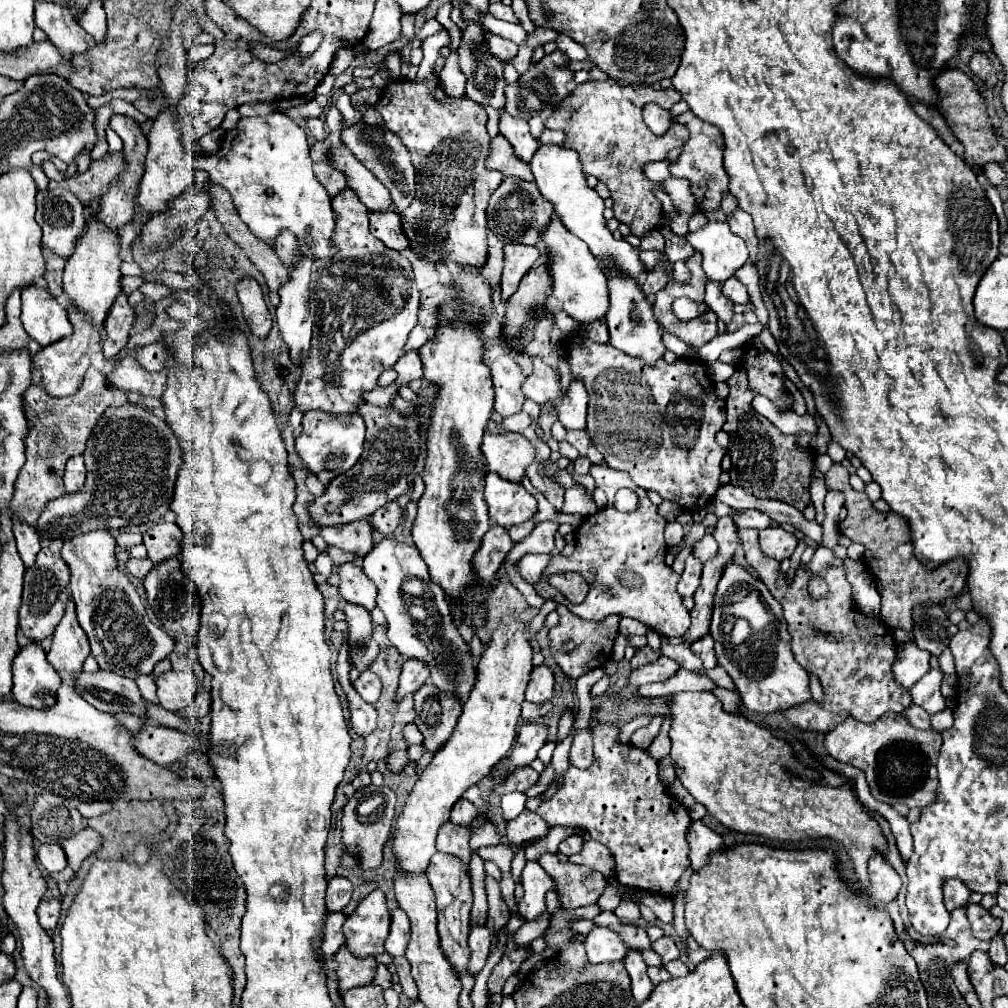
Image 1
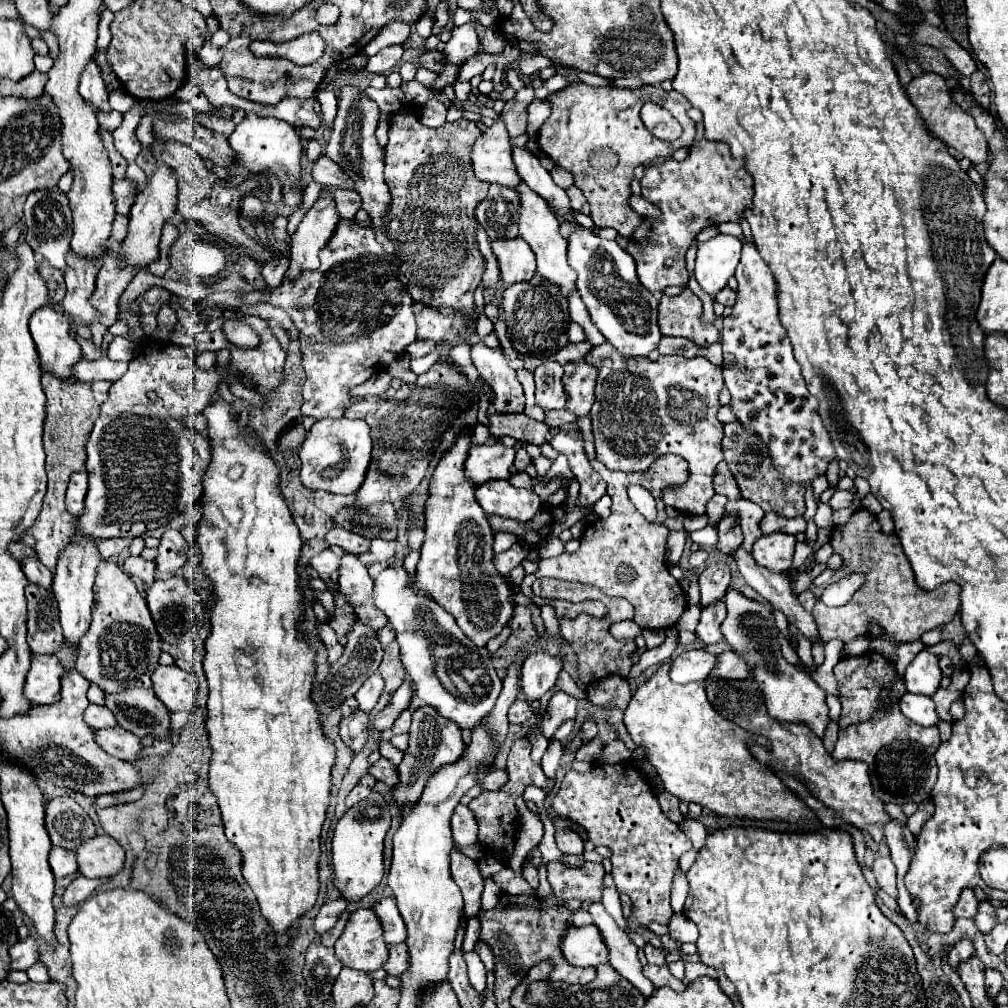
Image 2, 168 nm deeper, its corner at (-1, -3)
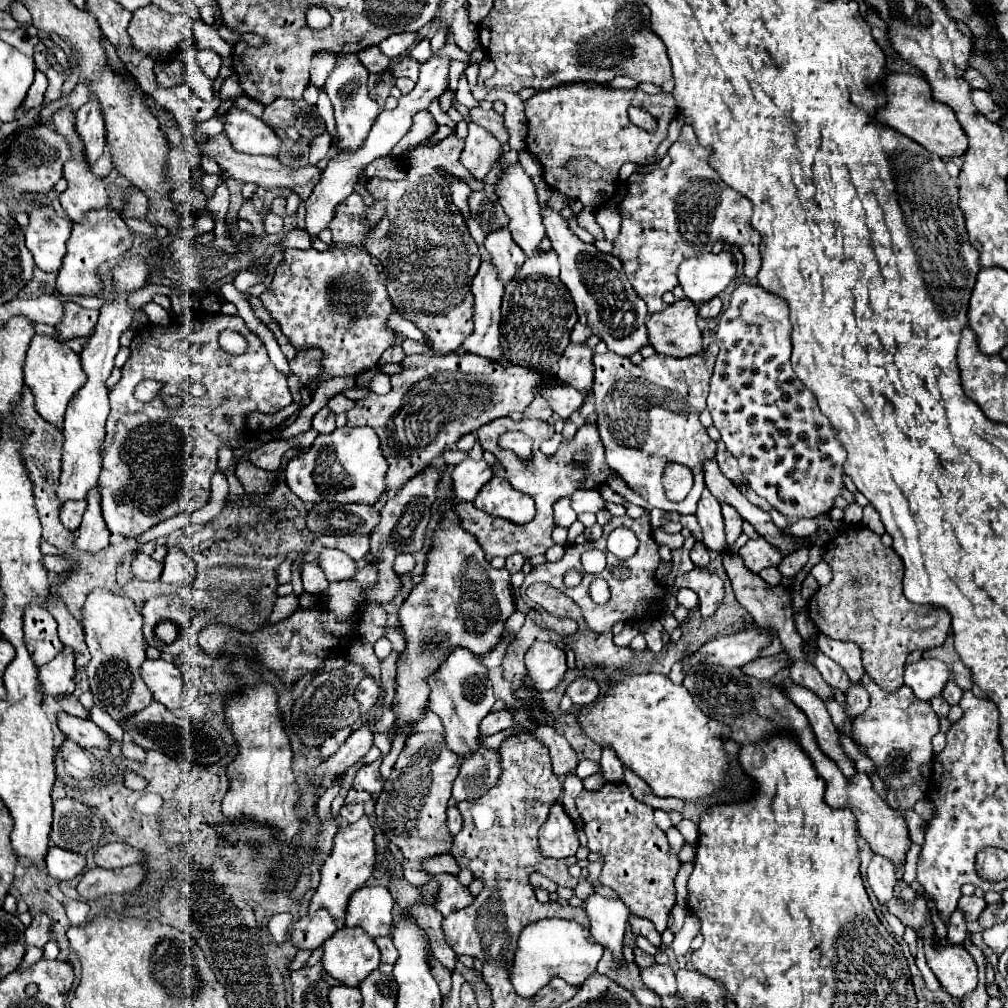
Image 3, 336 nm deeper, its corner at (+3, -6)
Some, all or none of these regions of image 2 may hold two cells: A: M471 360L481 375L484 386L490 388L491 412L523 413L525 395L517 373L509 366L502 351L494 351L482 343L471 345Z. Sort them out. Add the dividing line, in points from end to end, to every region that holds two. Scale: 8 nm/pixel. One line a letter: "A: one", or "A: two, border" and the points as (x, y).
A: one

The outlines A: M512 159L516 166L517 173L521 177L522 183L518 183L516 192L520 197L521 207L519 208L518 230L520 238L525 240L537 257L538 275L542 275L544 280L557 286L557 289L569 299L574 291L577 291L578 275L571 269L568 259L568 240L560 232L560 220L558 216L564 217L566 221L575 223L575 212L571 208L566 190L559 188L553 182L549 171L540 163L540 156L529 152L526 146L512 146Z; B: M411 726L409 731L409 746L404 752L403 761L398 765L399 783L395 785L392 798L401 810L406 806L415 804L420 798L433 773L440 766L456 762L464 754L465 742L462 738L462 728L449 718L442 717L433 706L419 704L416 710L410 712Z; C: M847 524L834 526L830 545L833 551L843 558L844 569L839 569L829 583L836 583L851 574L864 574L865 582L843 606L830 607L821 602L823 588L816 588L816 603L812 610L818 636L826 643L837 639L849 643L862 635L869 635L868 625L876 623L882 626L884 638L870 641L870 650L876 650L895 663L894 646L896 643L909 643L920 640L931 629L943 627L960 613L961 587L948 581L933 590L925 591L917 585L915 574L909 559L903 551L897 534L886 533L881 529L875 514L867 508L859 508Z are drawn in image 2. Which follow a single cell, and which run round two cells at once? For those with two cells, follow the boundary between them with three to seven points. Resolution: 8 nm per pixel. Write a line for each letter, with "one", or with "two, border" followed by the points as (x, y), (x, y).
A: two, border (522, 183), (538, 194), (557, 216)
B: one
C: one

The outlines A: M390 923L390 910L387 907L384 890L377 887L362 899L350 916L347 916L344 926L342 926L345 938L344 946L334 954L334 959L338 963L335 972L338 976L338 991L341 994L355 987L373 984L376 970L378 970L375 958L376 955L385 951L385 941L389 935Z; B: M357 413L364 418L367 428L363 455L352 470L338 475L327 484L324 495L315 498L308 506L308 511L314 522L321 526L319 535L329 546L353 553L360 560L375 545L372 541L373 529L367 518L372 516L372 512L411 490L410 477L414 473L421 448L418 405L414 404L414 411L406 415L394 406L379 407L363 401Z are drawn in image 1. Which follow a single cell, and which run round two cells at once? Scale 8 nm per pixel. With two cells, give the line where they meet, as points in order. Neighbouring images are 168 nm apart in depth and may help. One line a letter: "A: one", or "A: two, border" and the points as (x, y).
A: two, border (344, 946), (356, 957), (374, 958)
B: two, border (366, 519), (363, 518), (341, 525), (321, 527)

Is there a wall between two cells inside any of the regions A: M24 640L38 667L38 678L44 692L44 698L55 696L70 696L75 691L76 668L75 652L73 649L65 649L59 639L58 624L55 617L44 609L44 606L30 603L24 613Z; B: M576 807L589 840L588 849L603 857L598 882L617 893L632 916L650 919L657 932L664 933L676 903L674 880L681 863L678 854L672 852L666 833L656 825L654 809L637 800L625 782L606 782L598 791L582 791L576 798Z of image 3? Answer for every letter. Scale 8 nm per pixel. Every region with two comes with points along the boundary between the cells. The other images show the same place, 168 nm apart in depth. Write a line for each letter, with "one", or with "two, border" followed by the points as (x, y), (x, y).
A: two, border (64, 649), (51, 659), (38, 668)
B: one

